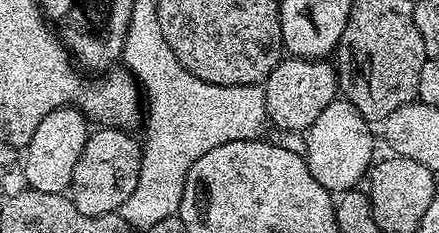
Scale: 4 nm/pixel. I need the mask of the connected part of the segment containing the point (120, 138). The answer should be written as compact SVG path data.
M100 126L88 134L85 145L80 149L73 165L73 177L69 188L69 198L81 213L86 215L114 215L122 208L124 201L137 189L137 177L141 173L141 161L143 160L143 148L140 140L134 139L134 134L117 127Z

